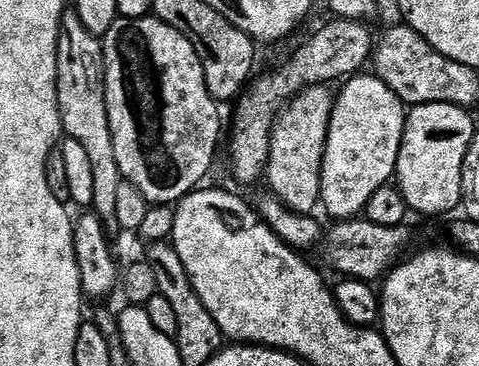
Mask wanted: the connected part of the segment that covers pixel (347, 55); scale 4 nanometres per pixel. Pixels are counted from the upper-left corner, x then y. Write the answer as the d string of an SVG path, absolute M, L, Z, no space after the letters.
M338 17L330 21L280 71L264 79L256 78L238 96L234 104L235 128L231 131L231 171L237 182L255 183L264 178L271 152L271 128L288 100L312 85L331 85L334 79L343 81L354 77L366 68L363 67L366 63L368 66L372 62L377 39L371 36L366 22Z

